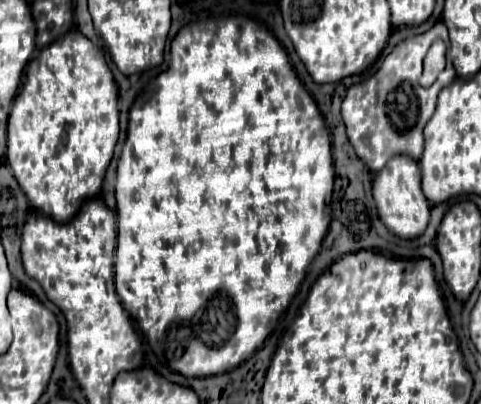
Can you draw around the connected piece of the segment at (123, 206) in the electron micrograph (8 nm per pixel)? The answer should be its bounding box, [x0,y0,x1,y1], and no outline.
[114,16,335,378]

